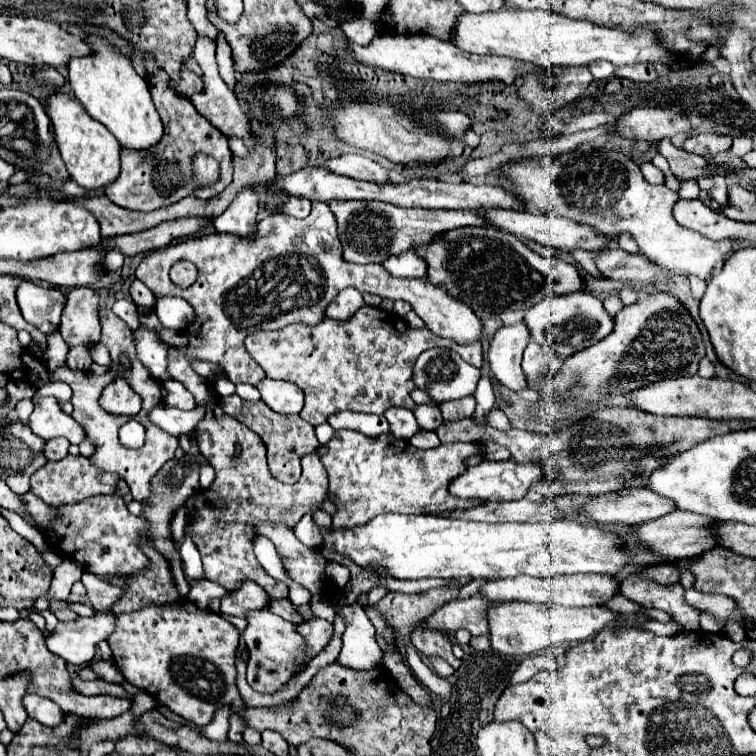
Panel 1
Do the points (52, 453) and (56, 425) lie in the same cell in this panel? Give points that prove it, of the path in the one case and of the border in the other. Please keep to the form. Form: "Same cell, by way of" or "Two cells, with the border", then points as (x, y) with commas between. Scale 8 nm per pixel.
Two cells, with the border (45, 441), (51, 440), (52, 438), (64, 437), (65, 439), (68, 439), (71, 444)

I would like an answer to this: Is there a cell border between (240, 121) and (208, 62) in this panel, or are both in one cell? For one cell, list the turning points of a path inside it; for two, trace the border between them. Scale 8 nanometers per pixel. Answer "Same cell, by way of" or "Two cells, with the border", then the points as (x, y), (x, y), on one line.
Same cell, by way of (235, 111)

